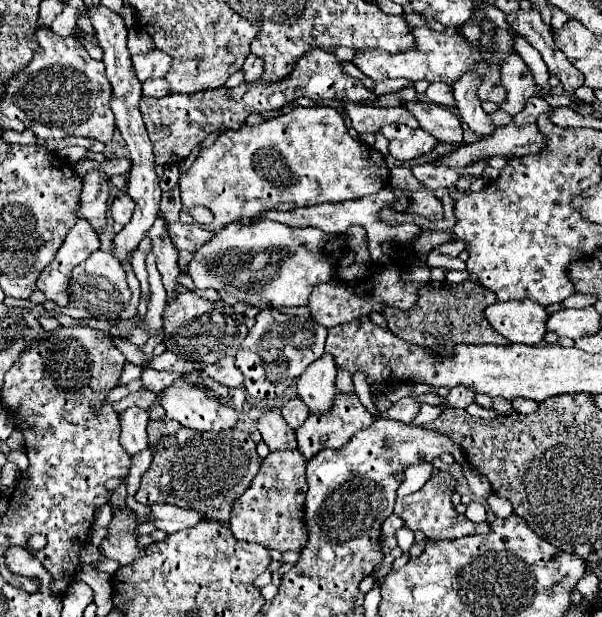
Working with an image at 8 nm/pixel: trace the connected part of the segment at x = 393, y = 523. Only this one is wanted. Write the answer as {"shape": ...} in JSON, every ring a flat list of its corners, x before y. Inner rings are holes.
{"shape":[[390,514,390,516,384,520,382,528,380,528,380,548,384,548,384,540,386,540,388,536,396,534,396,530,402,528,402,526,404,526,402,520,400,520,396,514]]}

